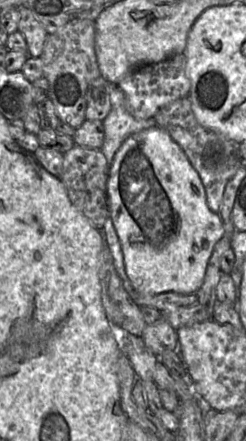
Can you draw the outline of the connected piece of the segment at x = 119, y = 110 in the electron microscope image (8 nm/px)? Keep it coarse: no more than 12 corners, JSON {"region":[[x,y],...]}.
{"region":[[110,83],[111,110],[102,121],[108,164],[130,135],[156,125],[127,109],[124,92]]}

